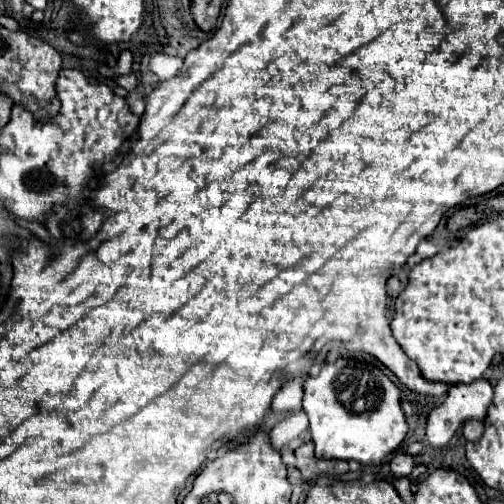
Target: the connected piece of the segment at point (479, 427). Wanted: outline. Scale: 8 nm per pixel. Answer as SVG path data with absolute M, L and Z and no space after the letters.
M473 420L473 422L465 422L463 436L465 436L467 440L471 440L471 442L477 442L477 440L483 436L483 430L485 430L483 422L477 422L477 420Z

